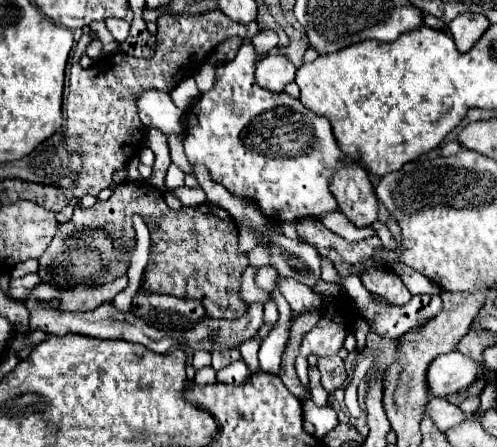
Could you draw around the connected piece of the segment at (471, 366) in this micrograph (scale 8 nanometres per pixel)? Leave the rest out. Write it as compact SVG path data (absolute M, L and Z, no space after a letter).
M460 351L436 357L428 367L428 391L436 397L458 393L478 377L478 365Z

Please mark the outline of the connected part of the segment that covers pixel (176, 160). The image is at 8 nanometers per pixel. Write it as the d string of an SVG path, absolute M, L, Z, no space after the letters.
M177 134L171 135L168 138L168 144L172 163L177 165L185 173L194 175L192 166L188 162L184 153L183 137Z

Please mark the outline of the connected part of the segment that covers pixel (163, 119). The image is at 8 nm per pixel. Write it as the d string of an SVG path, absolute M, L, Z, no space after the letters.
M146 89L138 95L136 105L140 121L146 127L158 127L164 135L184 131L184 111L172 103L170 93Z

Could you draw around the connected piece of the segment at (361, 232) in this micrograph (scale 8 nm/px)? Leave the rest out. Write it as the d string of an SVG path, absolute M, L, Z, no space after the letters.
M340 211L332 213L332 215L326 215L322 217L324 225L330 229L330 231L336 231L340 237L344 237L346 241L360 241L360 239L366 239L366 237L374 237L376 231L372 227L364 227L364 229L356 229Z

